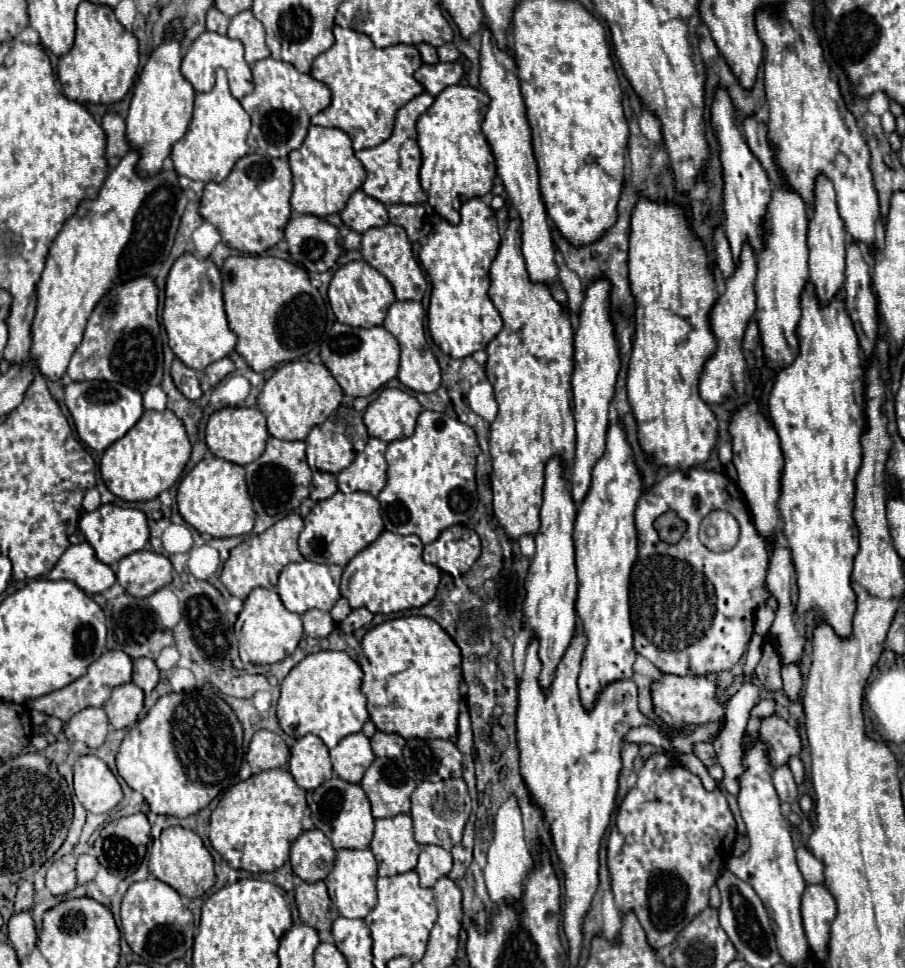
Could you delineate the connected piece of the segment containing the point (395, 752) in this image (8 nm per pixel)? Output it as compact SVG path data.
M375 732L371 738L371 748L375 756L385 756L385 758L395 758L401 754L405 746L405 740L397 734L385 734L385 732Z

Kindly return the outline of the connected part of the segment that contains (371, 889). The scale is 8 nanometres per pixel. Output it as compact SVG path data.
M369 848L365 850L337 850L335 866L327 876L325 883L335 908L345 918L365 918L371 908L377 904L377 862Z

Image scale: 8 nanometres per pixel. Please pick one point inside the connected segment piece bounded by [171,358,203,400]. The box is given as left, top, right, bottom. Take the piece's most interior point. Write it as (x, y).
(184, 377)

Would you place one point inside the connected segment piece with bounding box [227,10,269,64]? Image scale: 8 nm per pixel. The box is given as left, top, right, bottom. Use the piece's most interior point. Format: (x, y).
(245, 27)

